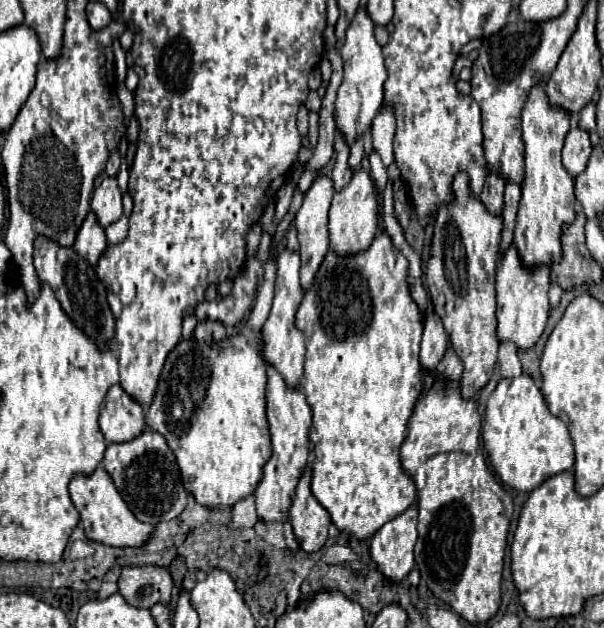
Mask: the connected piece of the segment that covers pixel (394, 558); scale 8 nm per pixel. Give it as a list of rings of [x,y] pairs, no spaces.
[[[417,504],[409,506],[401,516],[389,520],[371,538],[371,558],[379,570],[391,580],[403,580],[415,560],[413,546],[417,542]]]

